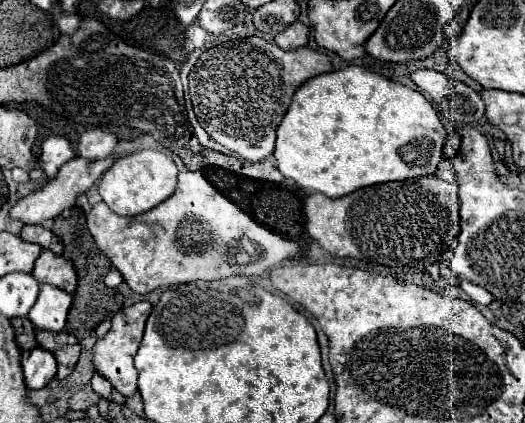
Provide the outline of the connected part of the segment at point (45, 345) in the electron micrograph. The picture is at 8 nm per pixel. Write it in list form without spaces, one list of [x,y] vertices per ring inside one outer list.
[[[36,331],[36,341],[42,349],[50,351],[58,361],[58,373],[54,379],[62,381],[66,375],[70,375],[76,367],[76,361],[80,357],[80,345],[76,337],[70,337],[68,333],[44,333]]]

